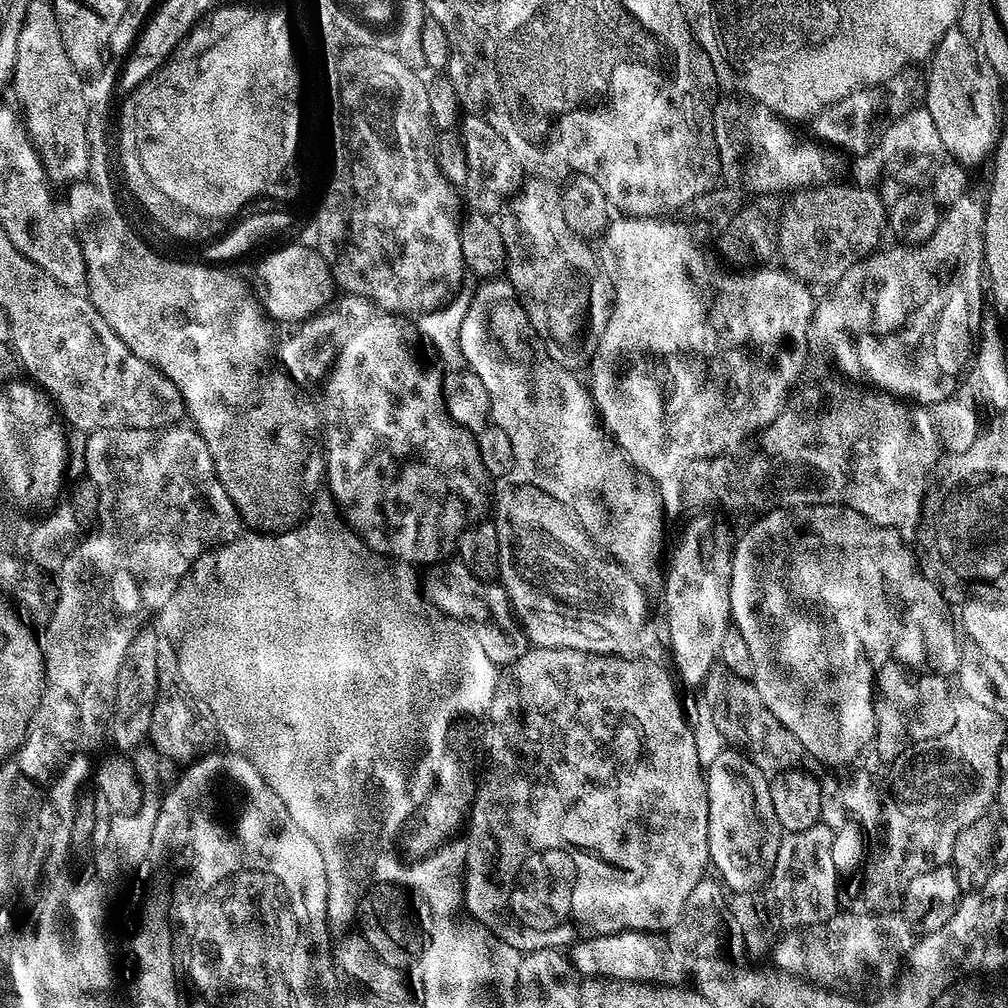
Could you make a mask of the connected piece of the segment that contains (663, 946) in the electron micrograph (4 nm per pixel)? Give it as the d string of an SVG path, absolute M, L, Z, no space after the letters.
M614 932L605 936L592 934L587 938L577 939L577 944L570 948L570 955L577 973L588 978L683 985L690 976L690 958L688 960L687 954L682 949L675 948L664 936L667 935L656 932Z

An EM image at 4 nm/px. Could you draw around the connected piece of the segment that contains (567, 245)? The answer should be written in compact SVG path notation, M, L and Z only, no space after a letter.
M528 178L507 205L508 217L500 224L504 243L506 278L512 283L521 306L526 310L528 321L536 331L546 354L558 362L558 366L569 370L584 370L592 363L600 341L600 328L592 321L592 271L597 271L598 260L588 249L589 241L570 230L566 214L562 210L560 192L555 183L539 178Z

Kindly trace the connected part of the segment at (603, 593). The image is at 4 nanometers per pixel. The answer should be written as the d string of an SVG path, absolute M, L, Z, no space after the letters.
M519 482L513 488L504 488L496 496L496 516L494 523L498 530L498 558L500 567L498 569L498 580L504 583L503 595L506 597L517 621L524 629L525 637L533 645L541 648L569 648L570 650L582 650L583 652L601 652L607 656L626 656L629 658L640 658L645 655L648 648L648 608L646 606L645 589L634 583L622 570L622 566L615 560L604 555L596 547L592 536L576 521L576 516L562 502L550 498L542 489L535 488L527 482Z

